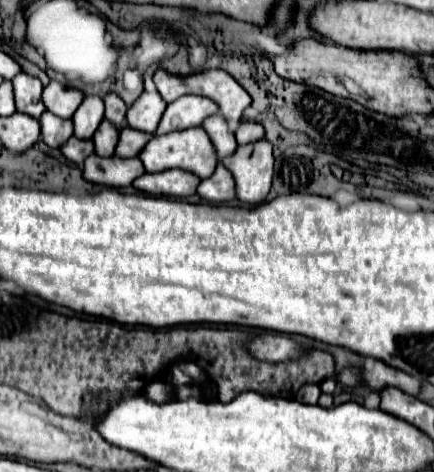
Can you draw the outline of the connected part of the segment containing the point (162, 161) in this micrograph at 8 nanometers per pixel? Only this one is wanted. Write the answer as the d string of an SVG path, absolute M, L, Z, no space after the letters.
M191 127L185 131L175 131L169 135L155 135L145 149L139 153L139 159L143 161L147 173L157 173L157 171L167 171L167 169L185 169L195 173L201 179L211 177L211 173L215 171L215 167L219 165L219 157L215 153L215 147L211 145L211 139L207 137L207 133L201 127Z

